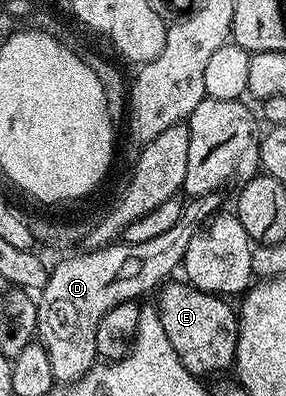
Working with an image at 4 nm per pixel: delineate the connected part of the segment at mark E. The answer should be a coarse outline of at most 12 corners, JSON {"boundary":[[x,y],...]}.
{"boundary":[[159,290],[170,347],[199,379],[231,370],[240,322],[217,293]]}

